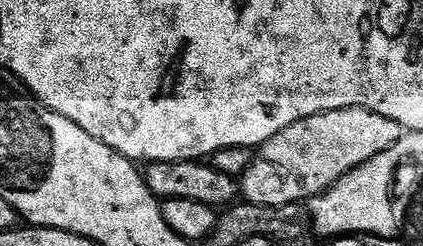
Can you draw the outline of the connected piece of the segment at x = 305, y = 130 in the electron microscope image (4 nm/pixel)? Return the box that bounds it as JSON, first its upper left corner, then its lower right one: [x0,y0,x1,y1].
[239,109,403,205]

